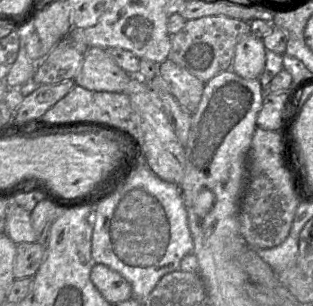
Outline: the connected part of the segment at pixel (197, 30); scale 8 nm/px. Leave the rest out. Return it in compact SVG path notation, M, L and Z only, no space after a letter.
M227 16L187 20L179 32L170 35L171 48L167 59L206 83L220 72L231 69L235 46L248 33L249 22Z

